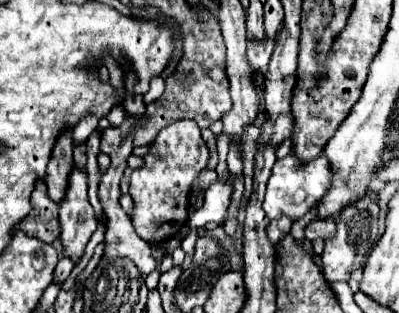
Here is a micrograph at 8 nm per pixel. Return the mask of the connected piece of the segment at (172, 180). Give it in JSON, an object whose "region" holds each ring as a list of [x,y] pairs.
{"region":[[[180,119],[164,127],[150,151],[144,157],[144,165],[132,171],[130,195],[134,199],[132,223],[136,233],[148,243],[160,243],[172,239],[188,219],[188,199],[192,179],[208,165],[208,147],[200,137],[200,127],[192,119]]]}

